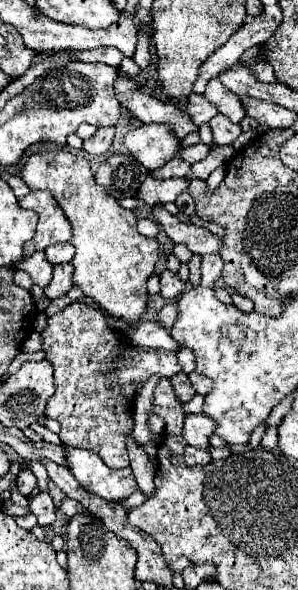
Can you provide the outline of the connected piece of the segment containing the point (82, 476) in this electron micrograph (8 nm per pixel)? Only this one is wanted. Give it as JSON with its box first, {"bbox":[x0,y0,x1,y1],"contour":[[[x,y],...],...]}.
{"bbox":[67,449,137,503],"contour":[[[67,449],[67,467],[75,479],[91,493],[99,495],[109,503],[119,503],[127,499],[135,489],[137,481],[129,467],[109,469],[99,455],[83,449]]]}

